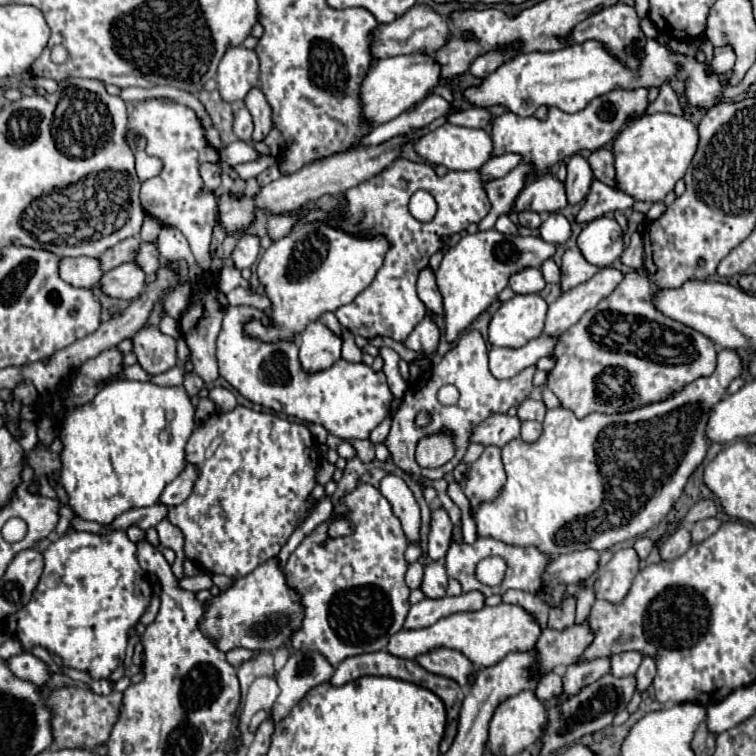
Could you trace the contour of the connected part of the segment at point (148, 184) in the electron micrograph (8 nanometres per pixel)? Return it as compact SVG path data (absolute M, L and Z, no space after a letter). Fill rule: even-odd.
M144 99L138 101L134 111L128 117L130 129L128 135L142 133L148 139L146 153L160 157L164 161L164 169L153 179L142 183L140 199L146 213L154 215L162 225L178 227L184 237L190 243L192 253L198 255L198 261L202 267L208 267L204 263L210 263L210 237L212 227L216 223L216 203L218 197L212 191L204 189L204 181L200 177L200 163L204 161L216 161L218 153L214 147L208 145L202 133L202 125L194 113L194 109L180 105L170 99Z

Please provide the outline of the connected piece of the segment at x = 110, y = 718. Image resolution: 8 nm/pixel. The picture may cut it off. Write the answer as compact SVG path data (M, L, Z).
M58 687L52 689L46 697L46 707L50 709L52 739L56 749L96 749L106 745L112 733L114 723L122 713L122 693L112 691L110 695L96 695L90 689L82 687Z

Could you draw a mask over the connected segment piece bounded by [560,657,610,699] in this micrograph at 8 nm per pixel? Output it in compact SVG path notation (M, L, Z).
M600 657L600 659L582 659L578 663L568 665L564 673L564 695L560 699L566 699L582 685L588 685L590 681L596 681L598 677L610 672L610 657Z

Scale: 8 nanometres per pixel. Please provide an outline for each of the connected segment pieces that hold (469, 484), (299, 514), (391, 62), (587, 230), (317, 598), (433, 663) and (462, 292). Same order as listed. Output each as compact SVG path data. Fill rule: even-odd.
M490 445L484 449L480 459L470 467L470 481L466 481L464 493L470 499L470 505L480 505L482 501L492 501L506 479L500 459L500 449Z
M238 405L232 411L210 415L194 429L186 443L186 461L198 467L198 481L190 497L176 505L166 519L184 533L186 557L208 573L222 573L232 579L248 575L262 561L276 557L294 529L302 525L316 507L310 493L316 485L320 453L312 433L302 423L290 423L288 419Z
M428 53L396 55L396 57L378 59L362 81L362 103L366 109L366 117L380 125L380 123L386 123L398 117L400 113L408 109L414 109L440 83L440 71L442 71L440 63Z
M598 217L582 229L578 235L578 249L582 251L584 259L596 267L612 265L624 249L622 229L612 217ZM596 229L606 229L606 241Z
M358 485L350 495L340 499L334 513L348 513L354 523L354 533L350 537L330 539L326 533L328 523L322 523L290 555L284 571L290 587L302 593L302 603L306 605L302 629L294 633L292 645L300 651L320 651L336 667L346 657L384 649L390 637L402 631L410 609L410 589L404 583L404 573L408 569L404 551L408 539L390 503L378 489L372 485ZM344 565L354 567L352 579L342 575Z
M438 647L428 653L422 653L414 661L430 673L454 679L460 687L466 687L468 675L474 673L474 665L468 661L468 657L464 657L460 651L446 649L446 647Z
M496 229L476 231L464 235L456 245L444 253L440 269L436 271L436 283L444 297L444 319L446 319L445 338L454 343L458 335L470 327L498 297L498 293L508 285L512 273L524 267L540 267L542 261L552 257L556 251L554 243L546 243L538 237L514 237L504 235Z

